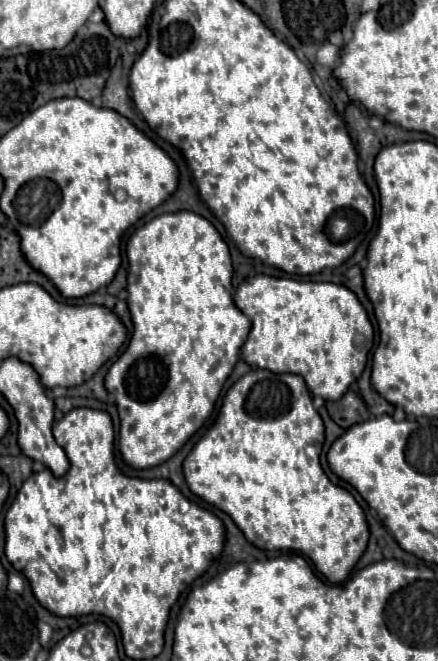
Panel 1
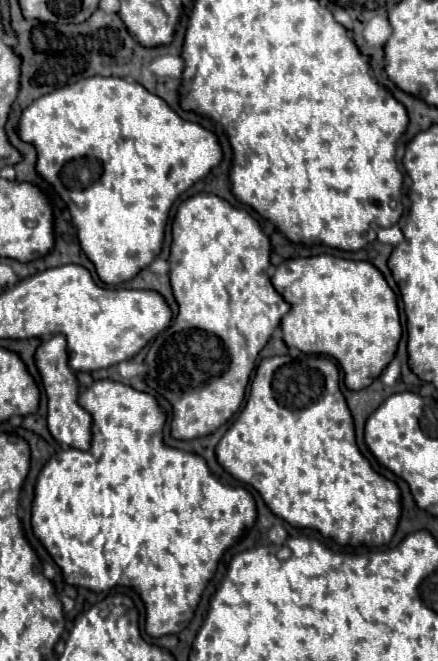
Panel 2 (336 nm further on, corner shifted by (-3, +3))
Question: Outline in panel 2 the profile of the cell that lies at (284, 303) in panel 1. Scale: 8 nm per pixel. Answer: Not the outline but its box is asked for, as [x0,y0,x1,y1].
[272,254,402,390]

